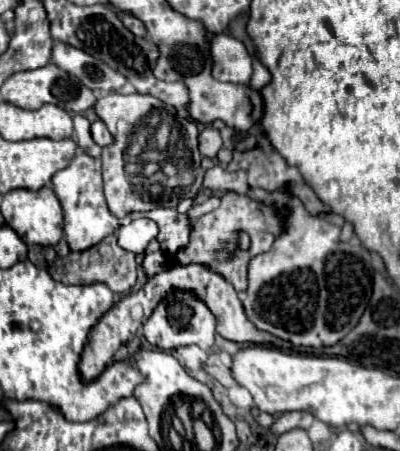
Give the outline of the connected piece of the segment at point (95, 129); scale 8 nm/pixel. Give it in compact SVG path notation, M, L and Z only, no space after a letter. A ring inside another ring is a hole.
M95 120L95 122L91 124L91 136L93 136L93 140L95 140L99 146L107 146L107 144L113 142L113 136L109 134L109 130L105 128L105 124L103 124L101 120Z

